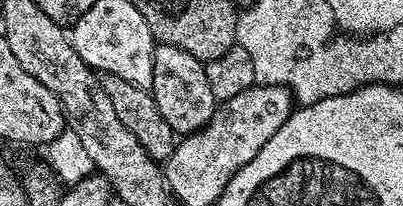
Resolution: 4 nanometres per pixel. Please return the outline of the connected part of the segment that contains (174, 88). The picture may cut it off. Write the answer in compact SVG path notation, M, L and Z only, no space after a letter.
M157 44L154 51L154 75L150 92L158 111L166 123L170 123L172 132L177 135L196 133L207 125L214 115L217 99L210 91L210 79L204 70L205 62L199 61L182 47Z

